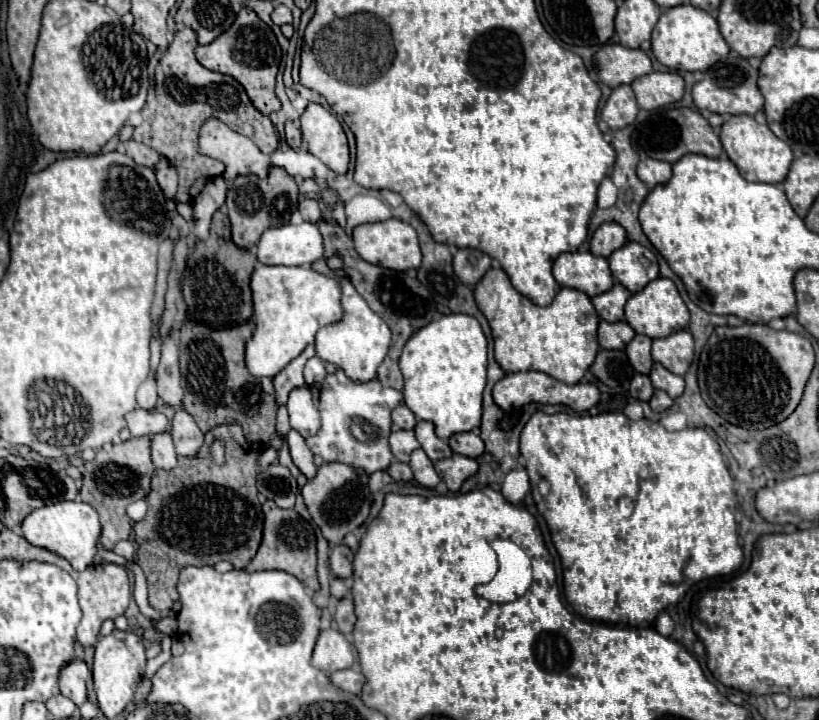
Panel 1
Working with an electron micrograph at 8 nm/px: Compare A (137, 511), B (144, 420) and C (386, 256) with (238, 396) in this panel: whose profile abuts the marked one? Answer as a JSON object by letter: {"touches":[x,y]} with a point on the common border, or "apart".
{"A":"apart","B":"apart","C":"apart"}

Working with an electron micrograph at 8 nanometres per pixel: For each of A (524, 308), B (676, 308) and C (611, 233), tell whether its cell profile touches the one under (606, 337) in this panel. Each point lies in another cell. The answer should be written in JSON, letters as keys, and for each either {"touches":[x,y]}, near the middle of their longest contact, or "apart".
{"A":{"touches":[597,334]},"B":{"touches":[630,326]},"C":"apart"}

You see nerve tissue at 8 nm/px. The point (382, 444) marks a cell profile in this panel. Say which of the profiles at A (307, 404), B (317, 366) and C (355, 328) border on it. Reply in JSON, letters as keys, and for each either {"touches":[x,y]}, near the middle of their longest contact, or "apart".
{"A":{"touches":[319,417]},"B":{"touches":[320,381]},"C":{"touches":[353,380]}}

